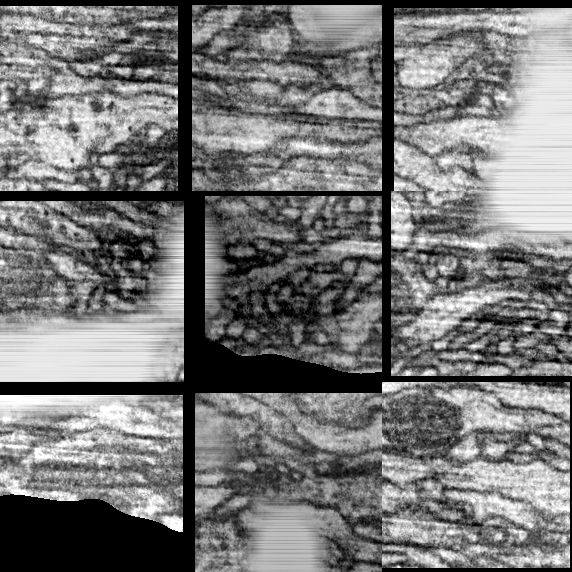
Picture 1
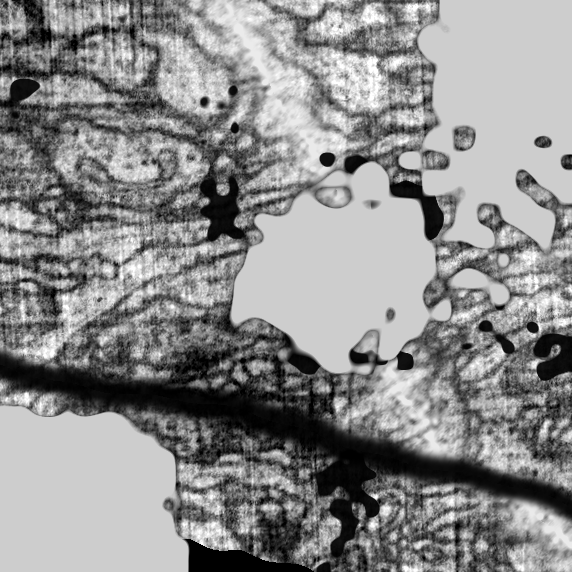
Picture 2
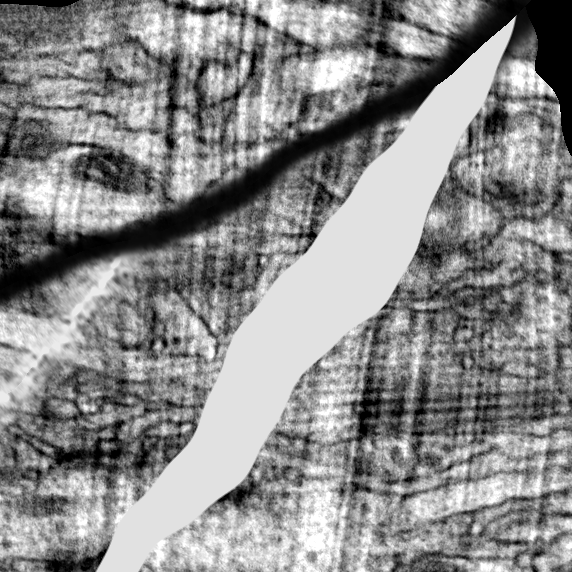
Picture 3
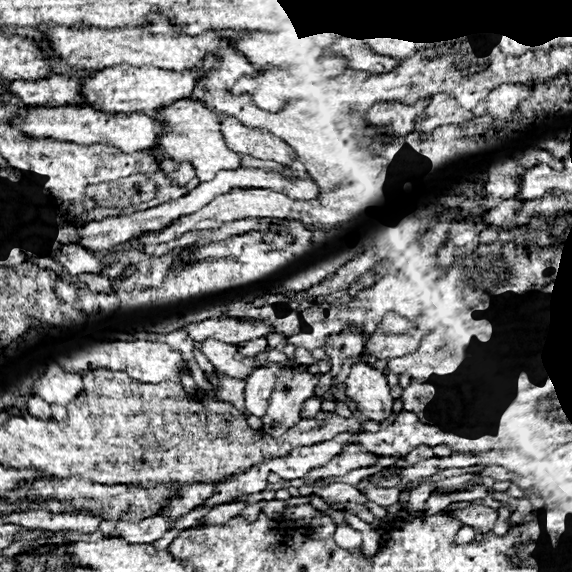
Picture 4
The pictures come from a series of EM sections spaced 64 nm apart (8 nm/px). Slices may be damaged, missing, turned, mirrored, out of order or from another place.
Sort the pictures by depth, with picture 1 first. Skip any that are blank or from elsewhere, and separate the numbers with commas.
1, 2, 4, 3

